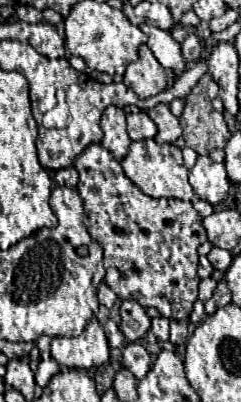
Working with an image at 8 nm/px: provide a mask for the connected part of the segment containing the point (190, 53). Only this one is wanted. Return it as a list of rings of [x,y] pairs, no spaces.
[[[189,33],[187,39],[181,43],[181,51],[185,61],[197,61],[201,59],[201,41],[195,33]]]

